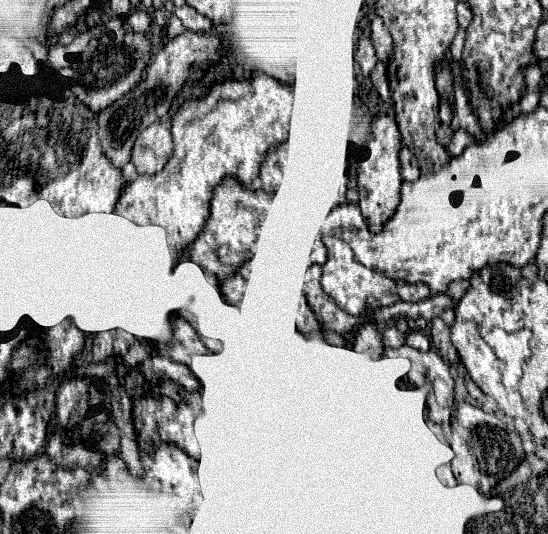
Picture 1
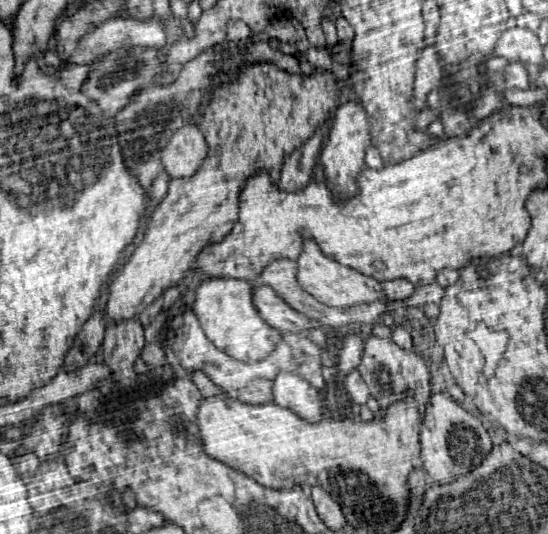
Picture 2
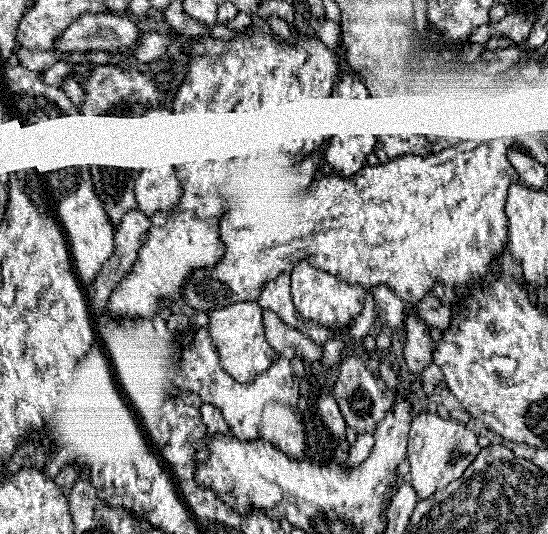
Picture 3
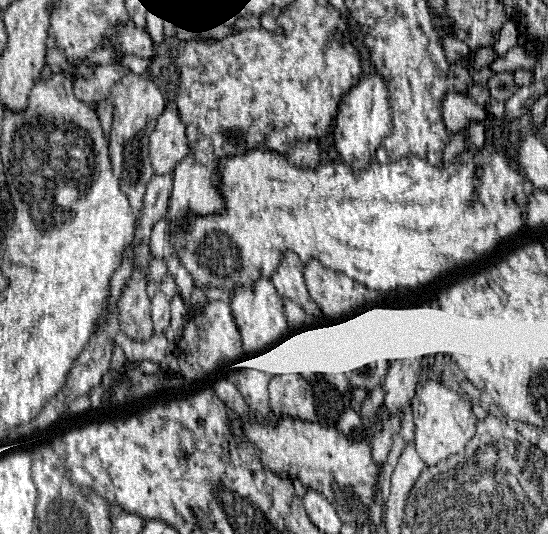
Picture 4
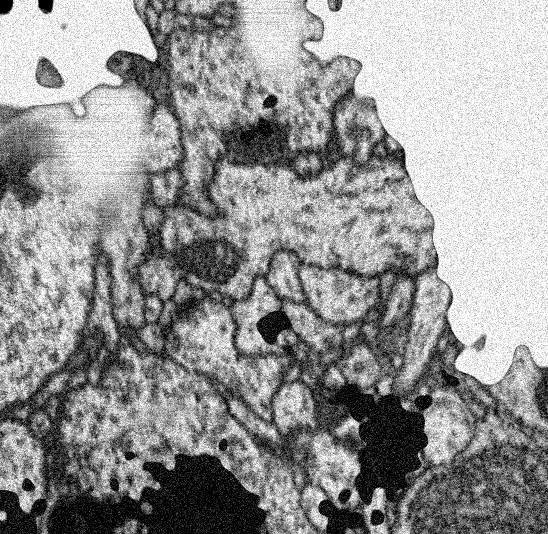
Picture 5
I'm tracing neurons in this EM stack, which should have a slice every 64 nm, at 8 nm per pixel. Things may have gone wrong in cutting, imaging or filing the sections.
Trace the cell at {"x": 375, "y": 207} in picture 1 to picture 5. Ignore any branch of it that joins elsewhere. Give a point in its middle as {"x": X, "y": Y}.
{"x": 369, "y": 113}

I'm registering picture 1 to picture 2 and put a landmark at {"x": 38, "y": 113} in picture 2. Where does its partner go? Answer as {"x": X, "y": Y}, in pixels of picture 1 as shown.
{"x": 27, "y": 109}

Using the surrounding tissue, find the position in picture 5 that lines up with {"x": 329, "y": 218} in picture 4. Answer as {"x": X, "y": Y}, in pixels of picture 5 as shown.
{"x": 328, "y": 219}

